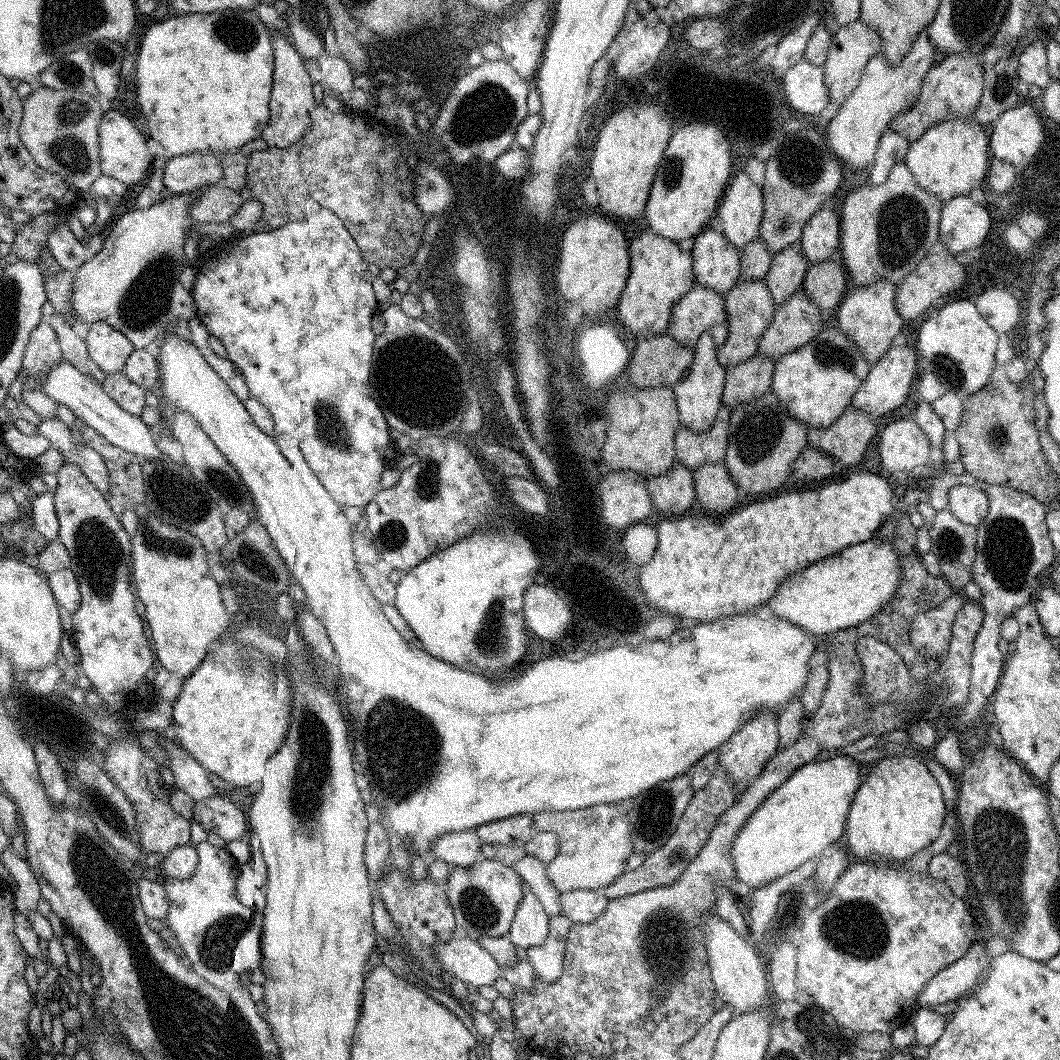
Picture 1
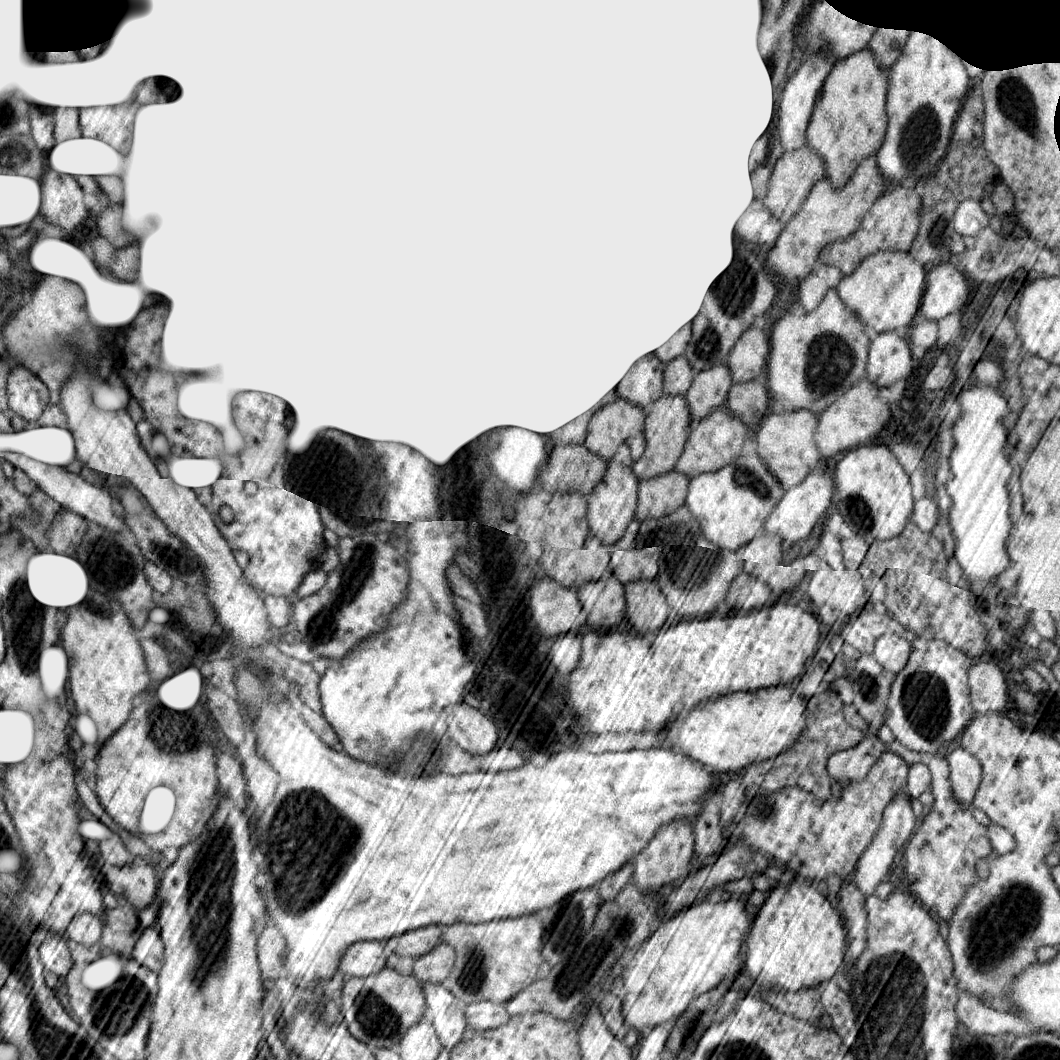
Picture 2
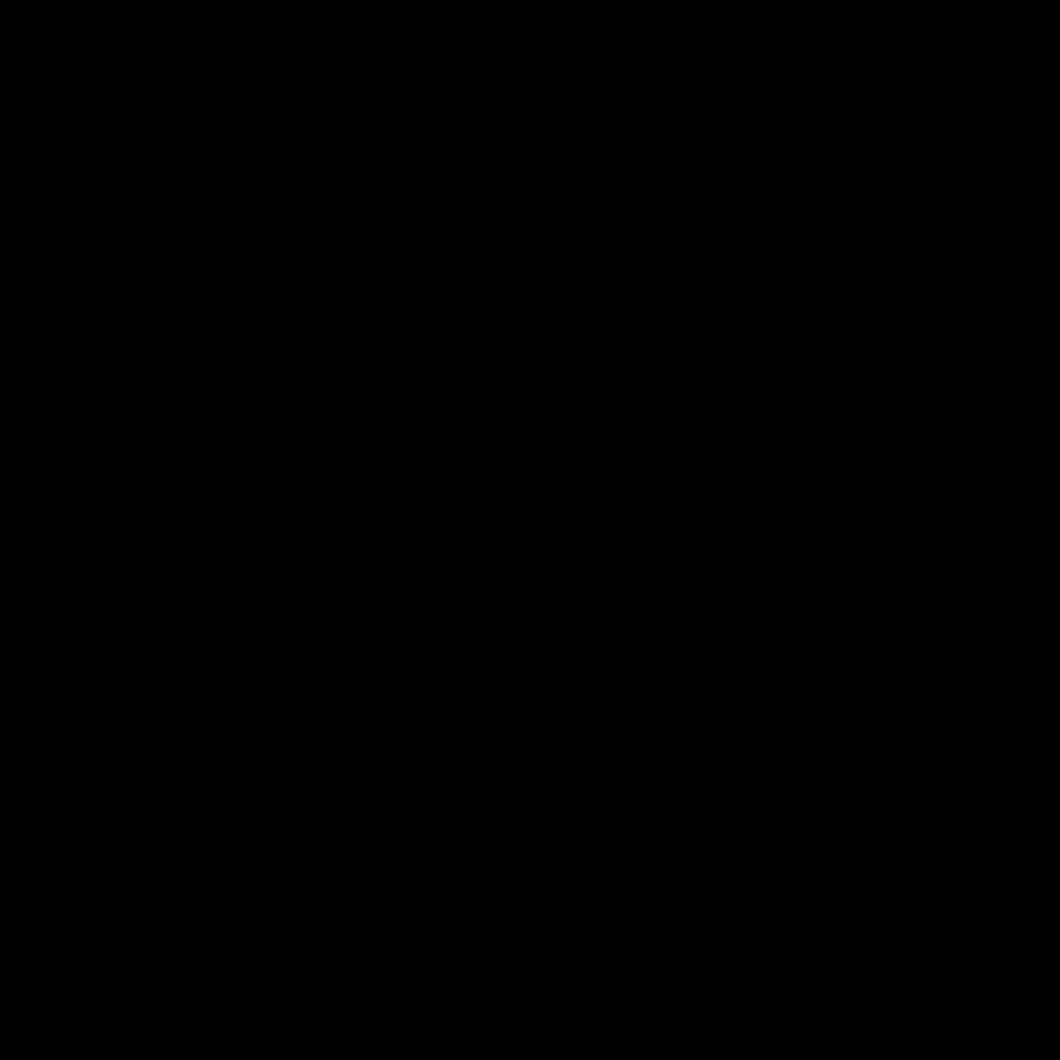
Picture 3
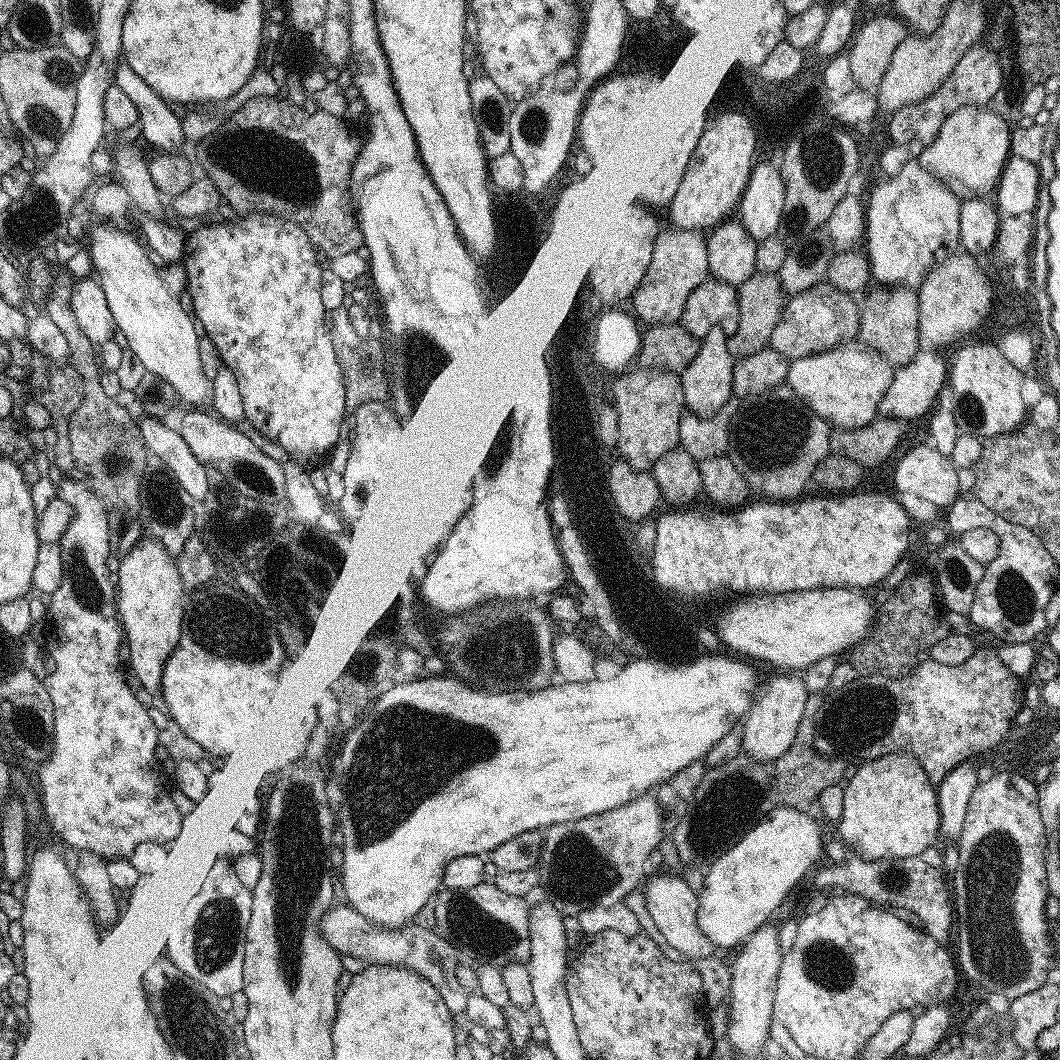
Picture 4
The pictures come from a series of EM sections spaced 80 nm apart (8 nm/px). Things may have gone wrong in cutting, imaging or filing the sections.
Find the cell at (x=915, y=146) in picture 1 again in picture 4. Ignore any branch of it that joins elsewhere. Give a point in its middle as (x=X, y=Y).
(x=971, y=149)

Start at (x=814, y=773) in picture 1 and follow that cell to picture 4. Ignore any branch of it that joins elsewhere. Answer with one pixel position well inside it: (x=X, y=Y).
(x=745, y=885)

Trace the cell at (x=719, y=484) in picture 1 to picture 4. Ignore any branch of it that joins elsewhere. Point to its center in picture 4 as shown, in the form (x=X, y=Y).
(x=725, y=486)

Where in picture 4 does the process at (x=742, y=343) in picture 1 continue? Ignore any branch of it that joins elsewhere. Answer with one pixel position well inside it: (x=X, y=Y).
(x=762, y=299)

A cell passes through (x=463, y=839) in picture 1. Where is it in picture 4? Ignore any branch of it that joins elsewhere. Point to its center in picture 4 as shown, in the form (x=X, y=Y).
(x=466, y=873)

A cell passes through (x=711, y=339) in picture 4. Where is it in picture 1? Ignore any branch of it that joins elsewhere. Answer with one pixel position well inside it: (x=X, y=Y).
(x=700, y=395)

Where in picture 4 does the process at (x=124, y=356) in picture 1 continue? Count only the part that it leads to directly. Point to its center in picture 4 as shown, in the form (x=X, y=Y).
(x=89, y=303)

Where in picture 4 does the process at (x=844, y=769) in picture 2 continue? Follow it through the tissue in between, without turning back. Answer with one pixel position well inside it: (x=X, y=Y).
(x=955, y=650)

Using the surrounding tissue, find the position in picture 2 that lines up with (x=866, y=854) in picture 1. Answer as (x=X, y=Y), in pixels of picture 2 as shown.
(x=763, y=994)

